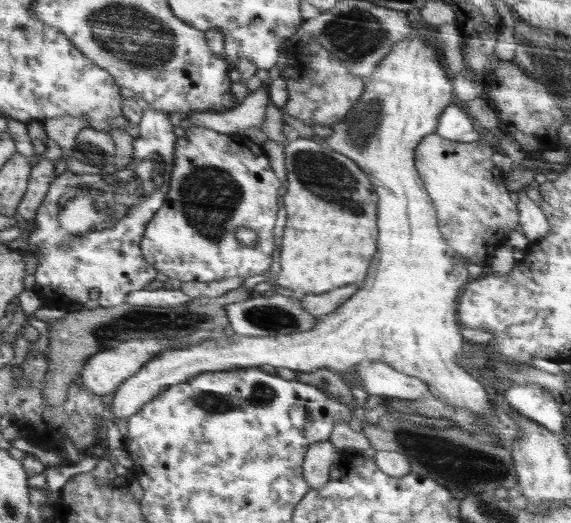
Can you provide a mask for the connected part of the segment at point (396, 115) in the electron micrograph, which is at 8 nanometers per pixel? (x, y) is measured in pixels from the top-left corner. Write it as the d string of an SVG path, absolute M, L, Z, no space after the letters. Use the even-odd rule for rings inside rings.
M422 29L413 31L411 35L395 43L391 51L377 63L375 71L365 81L363 94L349 110L349 114L341 122L329 126L333 133L319 139L329 148L349 156L355 164L361 166L361 170L369 172L375 194L379 196L379 204L383 204L379 206L377 214L379 254L373 256L369 272L355 294L332 313L318 316L315 325L306 331L255 337L223 332L184 350L160 352L115 390L111 401L113 419L107 426L117 424L117 420L131 418L133 414L137 414L137 410L141 410L141 406L151 402L165 388L187 382L196 374L269 365L299 372L331 369L351 377L351 366L371 361L385 362L399 372L420 378L439 402L469 410L481 422L493 416L494 405L489 400L487 390L458 362L458 357L465 348L465 340L459 334L457 302L462 288L471 277L459 252L440 234L431 197L415 168L415 149L419 141L435 133L443 109L456 102L452 77L443 66L441 51L432 36Z

